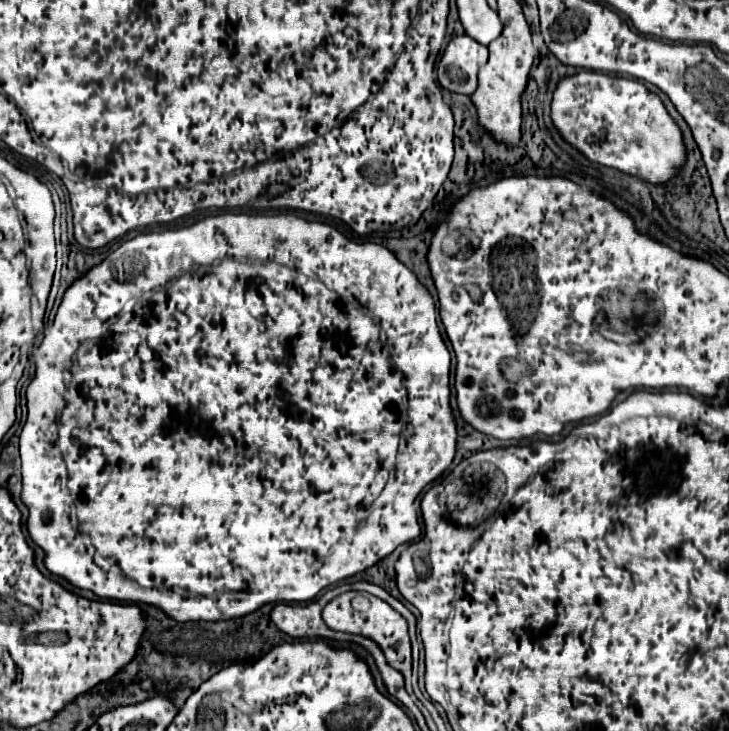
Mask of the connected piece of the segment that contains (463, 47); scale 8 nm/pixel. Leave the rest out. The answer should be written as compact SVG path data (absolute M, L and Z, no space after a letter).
M468 35L454 37L438 63L438 81L448 91L472 95L478 87L478 69L486 61L488 47Z

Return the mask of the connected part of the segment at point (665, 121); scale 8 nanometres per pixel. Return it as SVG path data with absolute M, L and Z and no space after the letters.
M582 70L582 73L576 73L572 77L564 77L554 91L552 121L562 137L580 153L584 153L590 161L620 169L630 175L638 175L640 179L650 183L666 183L674 177L676 169L680 169L686 159L682 133L674 119L666 113L660 97L650 93L640 81L630 77L589 70Z

